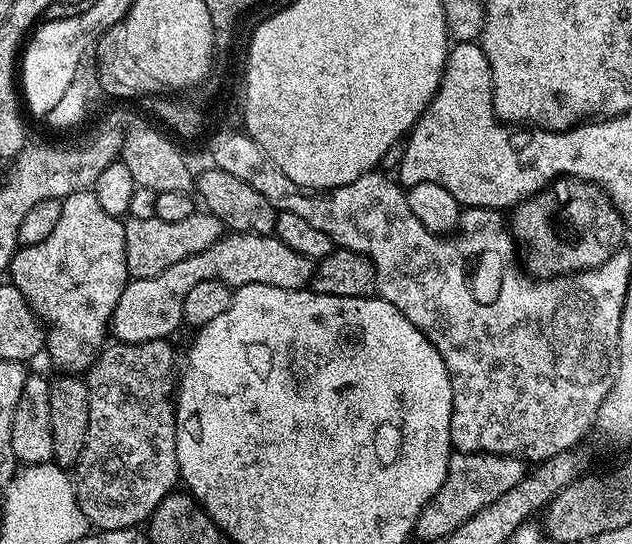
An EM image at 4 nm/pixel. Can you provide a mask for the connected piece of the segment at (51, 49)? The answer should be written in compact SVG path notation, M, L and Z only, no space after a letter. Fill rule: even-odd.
M62 19L43 20L31 33L29 39L21 52L20 60L20 91L27 109L33 118L40 119L44 111L52 109L60 95L64 93L72 71L74 63L80 51L80 25L76 21Z

